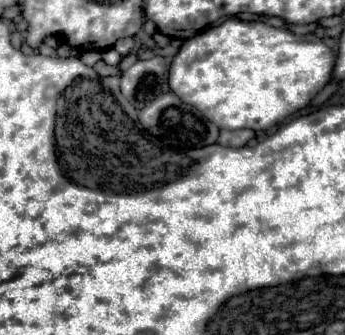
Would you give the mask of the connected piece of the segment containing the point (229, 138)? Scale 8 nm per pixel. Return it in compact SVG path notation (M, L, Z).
M239 129L239 131L221 131L219 143L227 147L245 147L247 141L255 137L253 129Z

